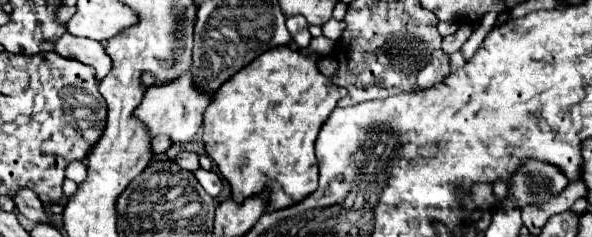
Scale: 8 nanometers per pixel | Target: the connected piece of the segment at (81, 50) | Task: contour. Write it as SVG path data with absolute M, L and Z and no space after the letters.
M65 32L57 40L53 52L57 52L59 56L79 60L83 64L93 66L97 70L97 80L103 80L105 74L111 70L111 60L105 54L105 48L99 42L89 40L89 38L77 38L77 36Z

